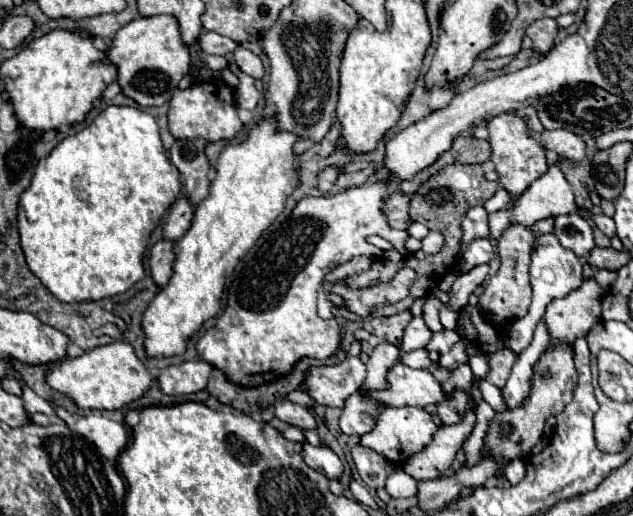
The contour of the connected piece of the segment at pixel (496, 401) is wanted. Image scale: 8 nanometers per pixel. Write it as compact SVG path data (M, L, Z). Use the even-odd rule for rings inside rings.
M481 380L479 388L481 388L481 394L483 394L483 400L485 400L495 412L505 412L505 410L507 410L507 404L505 404L505 400L503 400L501 388L497 388L497 386L493 386L493 384L487 384L487 380Z

